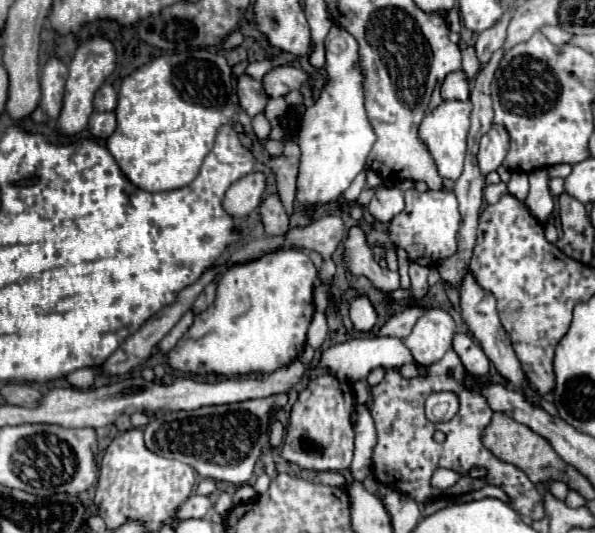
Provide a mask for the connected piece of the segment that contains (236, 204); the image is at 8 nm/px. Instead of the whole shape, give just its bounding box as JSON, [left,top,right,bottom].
[223,171,267,219]

